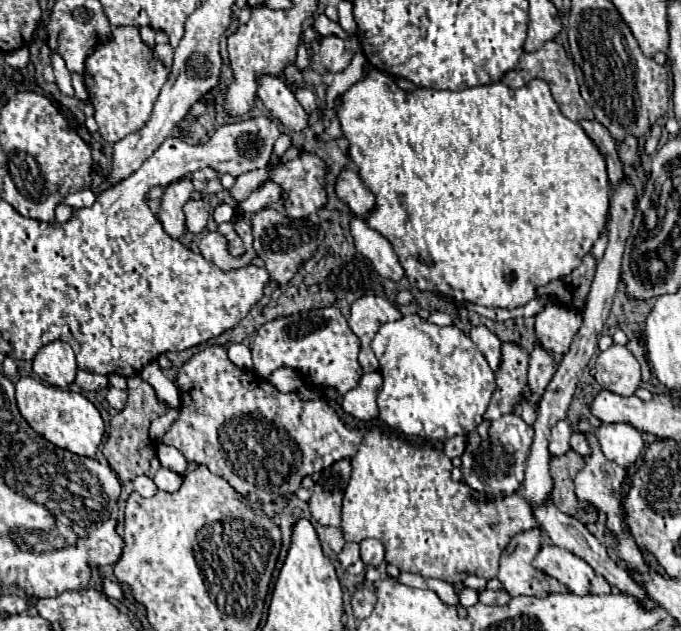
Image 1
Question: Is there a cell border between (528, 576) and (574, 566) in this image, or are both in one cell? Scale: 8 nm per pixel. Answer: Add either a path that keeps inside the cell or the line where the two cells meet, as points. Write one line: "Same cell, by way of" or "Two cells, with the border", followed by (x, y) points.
Two cells, with the border (543, 544), (533, 560), (534, 569), (563, 583), (566, 586), (567, 592)

